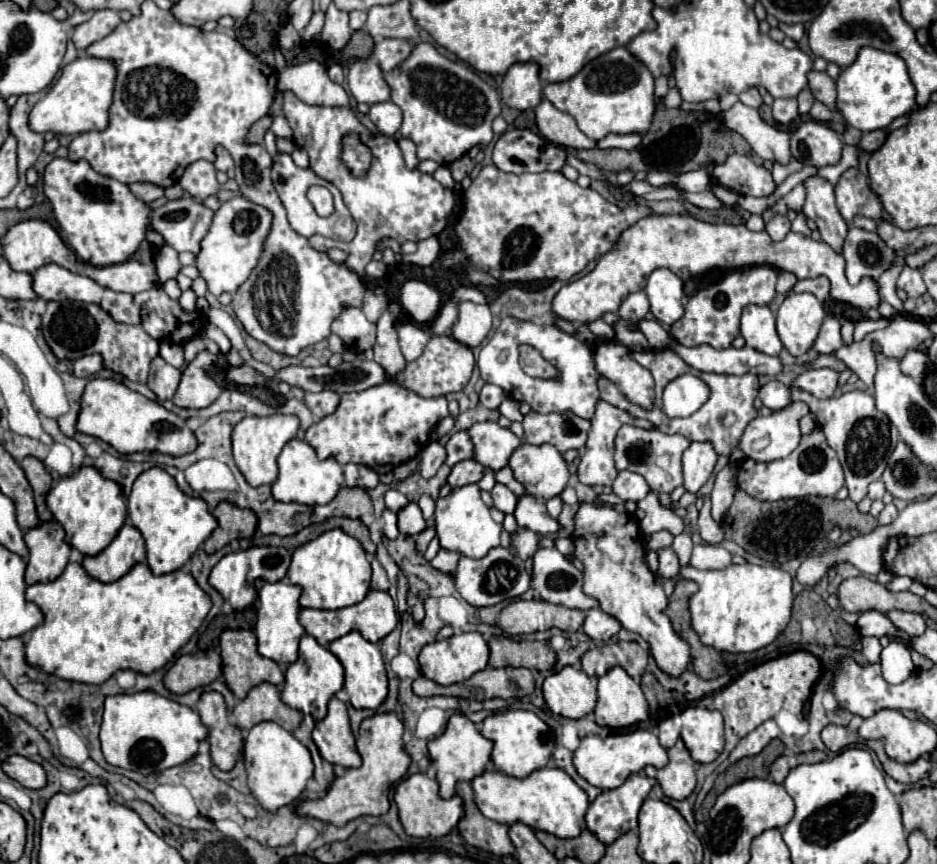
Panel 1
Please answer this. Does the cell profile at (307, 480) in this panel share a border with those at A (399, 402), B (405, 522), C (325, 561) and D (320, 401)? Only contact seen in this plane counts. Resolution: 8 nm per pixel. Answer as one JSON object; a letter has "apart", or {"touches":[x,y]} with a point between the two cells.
{"A":{"touches":[323,458]},"B":"apart","C":"apart","D":"apart"}

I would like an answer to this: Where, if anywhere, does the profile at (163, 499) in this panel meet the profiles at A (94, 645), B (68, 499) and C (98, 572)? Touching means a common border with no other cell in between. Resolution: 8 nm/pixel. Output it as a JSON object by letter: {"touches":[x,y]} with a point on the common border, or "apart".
{"A":{"touches":[165,572]},"B":{"touches":[126,508]},"C":{"touches":[142,537]}}

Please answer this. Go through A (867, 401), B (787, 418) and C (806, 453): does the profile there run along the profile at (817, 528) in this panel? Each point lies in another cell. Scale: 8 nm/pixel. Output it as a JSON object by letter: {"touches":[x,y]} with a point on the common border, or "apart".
{"A":{"touches":[852,501]},"B":"apart","C":{"touches":[782,499]}}

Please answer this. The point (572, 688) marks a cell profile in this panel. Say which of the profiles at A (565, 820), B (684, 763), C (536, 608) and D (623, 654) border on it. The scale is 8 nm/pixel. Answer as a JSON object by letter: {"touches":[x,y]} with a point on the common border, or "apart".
{"A":"apart","B":"apart","C":"apart","D":{"touches":[586,672]}}

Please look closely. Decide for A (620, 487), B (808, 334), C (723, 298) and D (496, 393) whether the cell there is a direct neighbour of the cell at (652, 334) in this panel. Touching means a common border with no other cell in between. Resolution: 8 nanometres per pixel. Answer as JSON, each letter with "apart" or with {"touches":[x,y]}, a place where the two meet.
{"A":"apart","B":"apart","C":{"touches":[669,332]},"D":"apart"}

